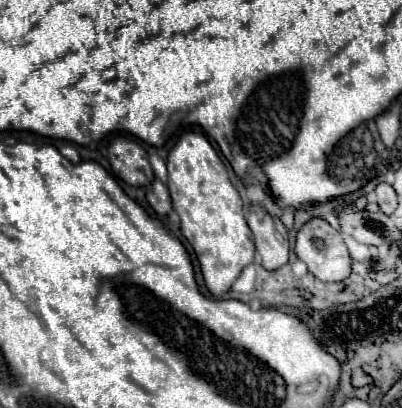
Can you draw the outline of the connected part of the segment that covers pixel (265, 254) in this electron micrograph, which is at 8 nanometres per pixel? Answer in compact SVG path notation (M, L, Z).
M251 206L247 224L255 236L255 246L265 270L277 270L289 262L289 236L281 220L271 218L265 210Z

